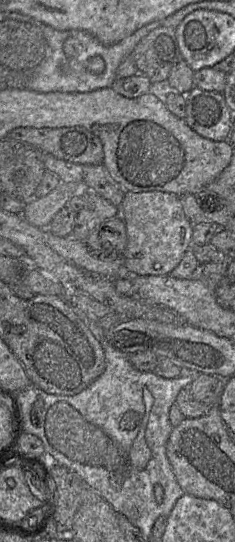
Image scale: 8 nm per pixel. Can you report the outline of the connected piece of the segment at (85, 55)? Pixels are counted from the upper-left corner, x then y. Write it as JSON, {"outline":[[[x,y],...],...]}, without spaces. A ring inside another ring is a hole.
{"outline":[[[38,21],[38,28],[42,30],[48,43],[48,53],[38,66],[30,70],[29,79],[26,81],[26,89],[40,93],[83,93],[110,88],[117,79],[116,70],[121,62],[131,55],[135,46],[144,36],[159,27],[160,24],[160,21],[152,21],[121,41],[112,45],[105,45],[87,31],[58,31]],[[68,38],[73,39],[77,51],[77,55],[72,58],[67,58],[63,52],[63,44]]]}

